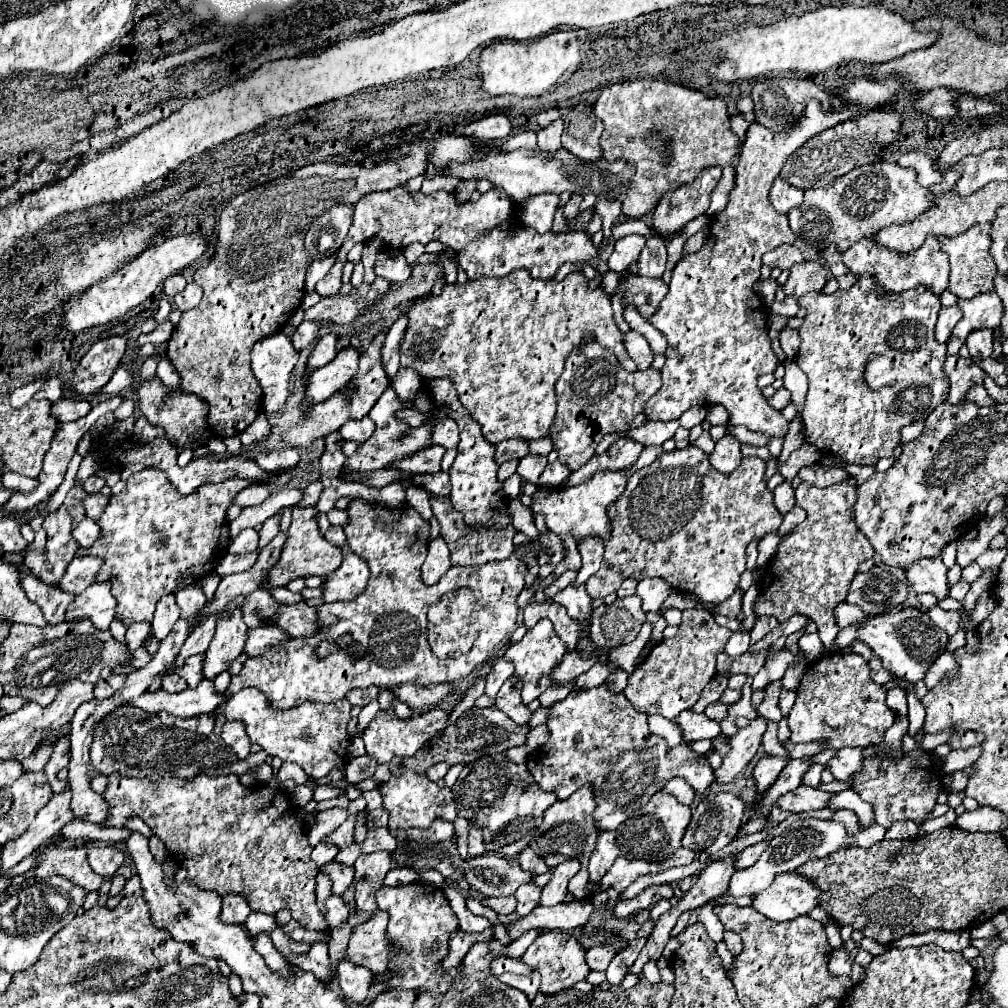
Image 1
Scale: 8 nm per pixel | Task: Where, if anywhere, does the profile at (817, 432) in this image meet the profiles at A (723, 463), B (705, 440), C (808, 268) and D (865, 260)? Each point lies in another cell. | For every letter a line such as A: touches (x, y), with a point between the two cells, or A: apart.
A: apart
B: apart
C: touches (808, 292)
D: touches (901, 291)

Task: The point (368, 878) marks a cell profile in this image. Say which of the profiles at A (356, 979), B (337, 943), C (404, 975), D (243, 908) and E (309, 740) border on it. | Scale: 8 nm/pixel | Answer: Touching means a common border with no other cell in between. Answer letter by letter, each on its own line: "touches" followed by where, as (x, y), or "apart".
A: apart
B: apart
C: touches (376, 898)
D: apart
E: apart

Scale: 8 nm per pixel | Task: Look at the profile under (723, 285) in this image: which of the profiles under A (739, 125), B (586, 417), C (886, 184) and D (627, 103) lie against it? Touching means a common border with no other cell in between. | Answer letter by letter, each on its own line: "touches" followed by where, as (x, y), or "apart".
A: touches (746, 131)
B: touches (656, 392)
C: touches (790, 226)
D: touches (739, 155)

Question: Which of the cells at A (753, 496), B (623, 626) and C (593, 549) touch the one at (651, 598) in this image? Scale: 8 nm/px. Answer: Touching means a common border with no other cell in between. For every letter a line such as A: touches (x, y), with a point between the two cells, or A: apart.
A: touches (659, 578)
B: touches (641, 603)
C: apart

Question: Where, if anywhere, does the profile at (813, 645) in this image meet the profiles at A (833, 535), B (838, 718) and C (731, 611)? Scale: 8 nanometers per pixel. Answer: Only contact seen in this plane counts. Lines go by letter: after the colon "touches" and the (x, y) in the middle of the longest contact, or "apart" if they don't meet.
A: touches (818, 634)
B: touches (818, 659)
C: apart

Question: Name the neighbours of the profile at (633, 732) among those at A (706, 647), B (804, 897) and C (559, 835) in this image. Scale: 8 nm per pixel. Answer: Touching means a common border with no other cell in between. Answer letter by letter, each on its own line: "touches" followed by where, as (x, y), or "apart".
A: touches (632, 705)
B: apart
C: touches (594, 801)

